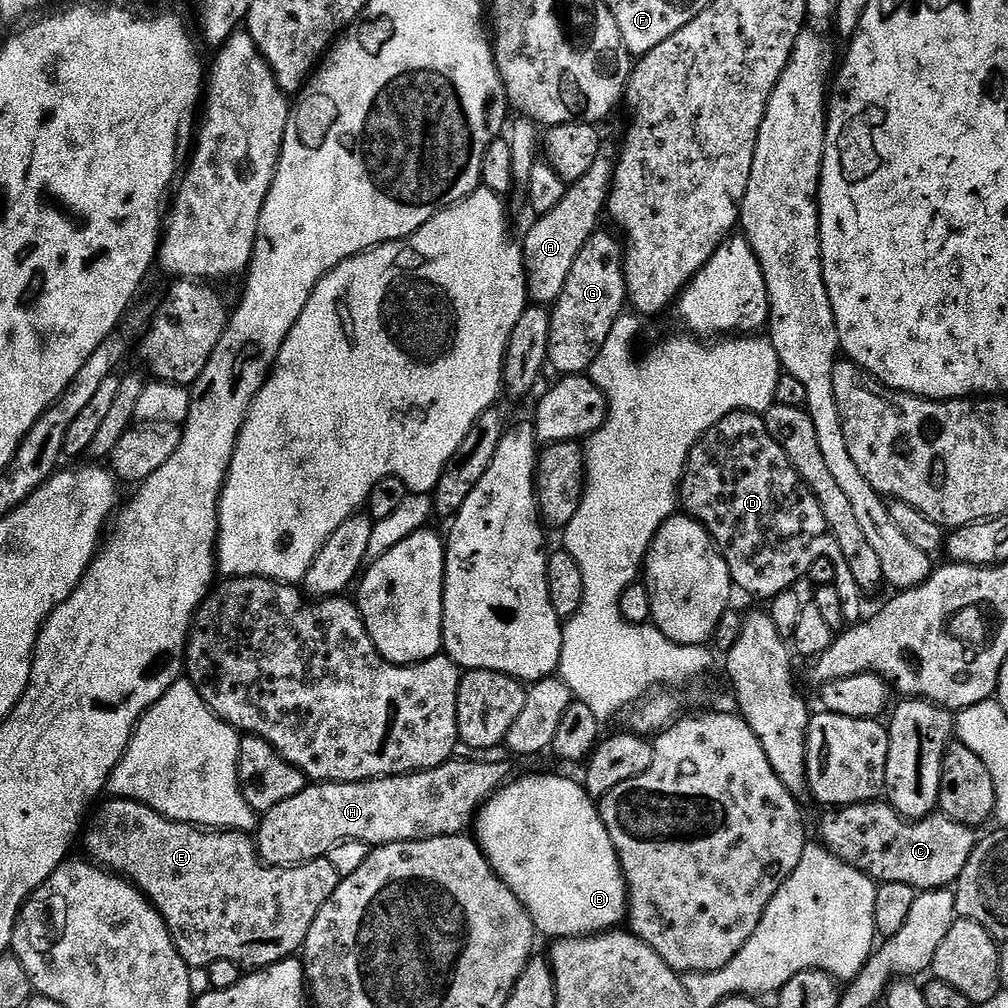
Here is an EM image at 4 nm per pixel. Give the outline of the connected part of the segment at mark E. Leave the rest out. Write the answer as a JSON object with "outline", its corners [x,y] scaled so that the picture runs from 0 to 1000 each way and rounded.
{"outline":[[[107,792],[92,810],[90,807],[81,833],[82,829],[86,852],[126,871],[146,890],[163,913],[175,947],[190,962],[205,961],[214,952],[232,954],[242,962],[257,962],[293,949],[301,941],[315,903],[319,903],[339,872],[323,851],[284,861],[263,859],[256,852],[249,828],[178,817],[135,794]]]}

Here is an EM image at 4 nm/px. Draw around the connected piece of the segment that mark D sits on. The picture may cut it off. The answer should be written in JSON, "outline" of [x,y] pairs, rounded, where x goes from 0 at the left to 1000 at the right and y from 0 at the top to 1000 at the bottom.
{"outline":[[[725,409],[720,415],[716,415],[709,423],[699,431],[694,438],[688,442],[683,451],[683,457],[679,461],[679,472],[675,475],[673,485],[673,500],[677,505],[678,511],[687,513],[698,525],[701,526],[706,539],[710,541],[710,547],[720,558],[720,562],[726,570],[726,578],[731,584],[743,587],[746,591],[755,591],[758,597],[765,596],[766,592],[783,586],[801,568],[803,562],[817,553],[824,553],[827,548],[827,537],[820,522],[819,516],[810,498],[809,493],[799,483],[798,477],[793,470],[786,464],[772,438],[764,434],[758,422],[757,412],[749,409]]]}

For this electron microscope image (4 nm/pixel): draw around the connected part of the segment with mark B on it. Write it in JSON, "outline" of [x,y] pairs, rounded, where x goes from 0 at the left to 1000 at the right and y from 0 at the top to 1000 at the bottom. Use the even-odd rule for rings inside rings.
{"outline":[[[520,770],[517,774],[508,774],[492,783],[480,798],[476,799],[475,805],[470,811],[472,826],[470,832],[484,853],[485,860],[491,865],[492,870],[507,885],[516,892],[516,898],[528,913],[528,920],[537,930],[548,929],[549,934],[569,931],[570,929],[589,929],[592,925],[601,925],[612,920],[614,913],[618,914],[621,909],[621,878],[619,868],[615,862],[615,856],[607,842],[605,831],[601,827],[598,815],[595,814],[595,807],[588,791],[579,784],[579,779],[574,773],[563,774],[560,770]]]}

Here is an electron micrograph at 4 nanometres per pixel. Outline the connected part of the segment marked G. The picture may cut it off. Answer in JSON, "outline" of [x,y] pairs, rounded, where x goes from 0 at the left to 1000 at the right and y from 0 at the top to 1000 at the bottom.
{"outline":[[[592,228],[573,248],[569,264],[565,264],[565,276],[558,284],[558,292],[547,303],[548,318],[544,335],[546,365],[552,371],[579,371],[586,366],[592,351],[597,347],[609,319],[621,302],[617,242],[603,230]]]}

